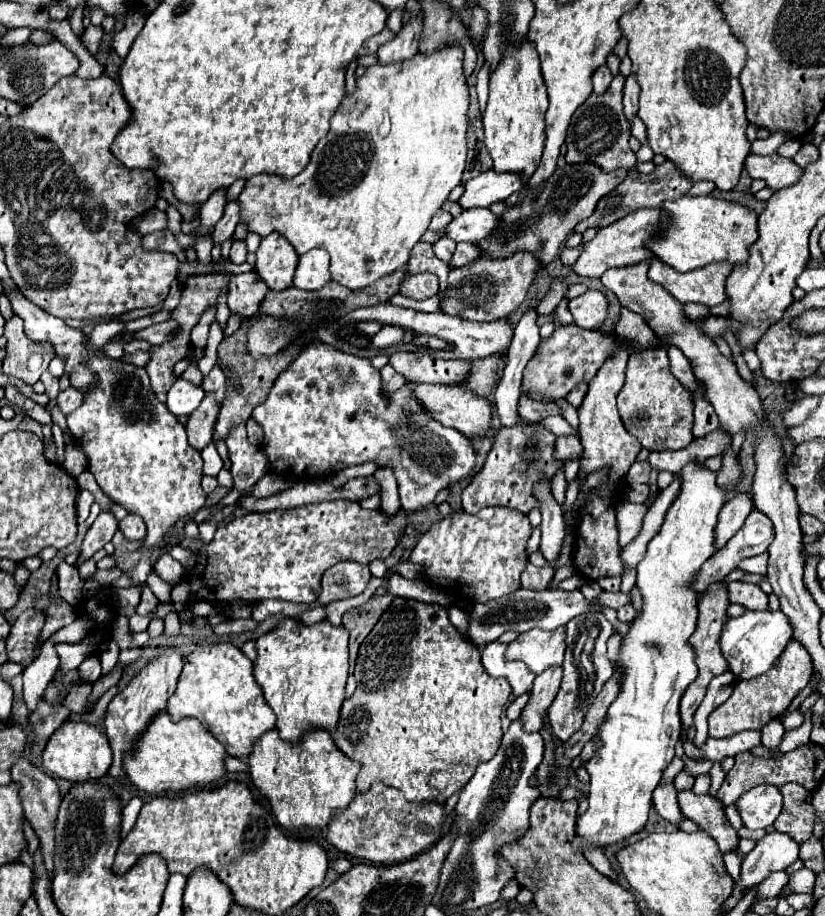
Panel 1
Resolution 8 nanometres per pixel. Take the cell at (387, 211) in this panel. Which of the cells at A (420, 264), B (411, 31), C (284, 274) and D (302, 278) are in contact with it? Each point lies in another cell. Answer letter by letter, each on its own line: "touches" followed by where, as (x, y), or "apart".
A: touches (410, 254)
B: touches (399, 61)
C: touches (285, 240)
D: touches (329, 258)

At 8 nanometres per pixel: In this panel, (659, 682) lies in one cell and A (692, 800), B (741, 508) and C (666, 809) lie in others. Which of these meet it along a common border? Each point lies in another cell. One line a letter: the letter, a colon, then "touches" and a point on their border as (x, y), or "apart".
A: apart
B: touches (715, 526)
C: touches (653, 791)

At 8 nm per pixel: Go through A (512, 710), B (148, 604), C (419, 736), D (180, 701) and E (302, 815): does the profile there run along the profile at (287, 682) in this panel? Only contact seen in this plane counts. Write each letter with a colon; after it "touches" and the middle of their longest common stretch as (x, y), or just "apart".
A: apart
B: apart
C: touches (339, 716)
D: touches (263, 695)
E: touches (301, 737)

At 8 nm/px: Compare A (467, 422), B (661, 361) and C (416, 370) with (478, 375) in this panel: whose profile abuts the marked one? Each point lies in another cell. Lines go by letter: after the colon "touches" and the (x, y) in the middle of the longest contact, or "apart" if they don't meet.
A: touches (471, 391)
B: apart
C: touches (469, 373)

